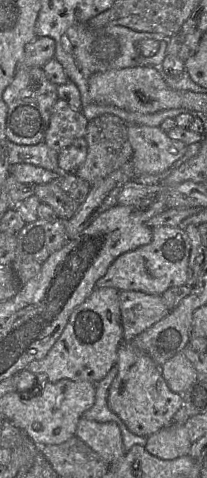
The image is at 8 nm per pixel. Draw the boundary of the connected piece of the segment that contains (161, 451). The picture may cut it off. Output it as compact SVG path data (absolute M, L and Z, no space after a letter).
M172 422L147 437L145 448L161 459L176 459L188 455L191 445L186 425Z

